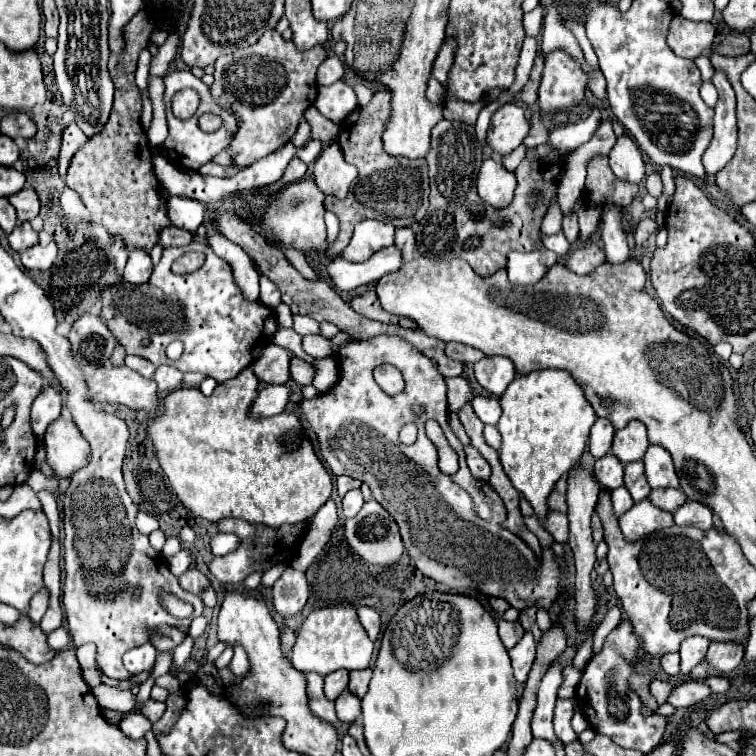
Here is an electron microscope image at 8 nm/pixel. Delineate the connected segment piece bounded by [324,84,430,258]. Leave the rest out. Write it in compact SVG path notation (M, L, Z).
M378 86L372 100L366 106L358 106L342 124L338 132L338 144L344 152L348 164L354 164L360 172L356 182L352 184L348 196L344 200L326 196L324 208L332 210L340 218L340 236L334 246L328 250L328 256L338 256L350 242L354 226L364 218L376 218L380 222L392 224L394 228L408 228L420 222L424 212L428 210L428 164L424 158L398 158L386 154L382 146L382 132L386 122L390 120L390 90L386 86Z

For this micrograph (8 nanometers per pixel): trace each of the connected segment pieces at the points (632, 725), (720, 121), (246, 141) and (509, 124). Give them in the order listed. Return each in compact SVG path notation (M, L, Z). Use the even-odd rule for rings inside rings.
M630 620L620 622L606 636L602 650L586 664L582 680L576 688L576 700L580 712L584 712L594 732L612 736L612 740L616 740L616 744L624 748L634 748L648 754L662 742L662 736L666 732L666 718L658 712L654 712L652 716L642 716L640 698L628 688L628 678L630 674L634 674L634 664L638 662L640 648L640 636L634 632Z
M716 70L712 84L718 90L718 104L714 108L714 138L704 152L704 168L708 176L714 176L724 168L736 152L738 128L736 128L736 94L722 70Z
M268 30L258 44L240 48L240 52L220 56L220 60L216 60L212 94L220 106L238 116L238 132L228 146L238 168L252 166L292 140L304 110L316 100L316 70L324 58L326 50L322 46L300 52L276 30Z
M516 102L502 104L492 116L488 144L494 148L494 152L508 154L522 144L528 134L528 128L530 124L524 116L524 108L520 108Z

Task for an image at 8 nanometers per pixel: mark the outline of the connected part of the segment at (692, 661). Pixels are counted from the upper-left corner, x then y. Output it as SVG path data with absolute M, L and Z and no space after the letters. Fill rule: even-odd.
M688 636L684 640L684 644L680 646L680 656L682 656L682 662L680 662L680 670L684 674L688 674L696 664L700 664L706 656L706 650L708 650L708 640L704 636Z

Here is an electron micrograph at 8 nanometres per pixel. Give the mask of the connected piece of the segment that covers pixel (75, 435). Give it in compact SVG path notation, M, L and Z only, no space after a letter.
M60 418L56 424L50 424L44 436L44 446L46 462L58 478L70 478L88 464L90 444L82 438L74 422Z

